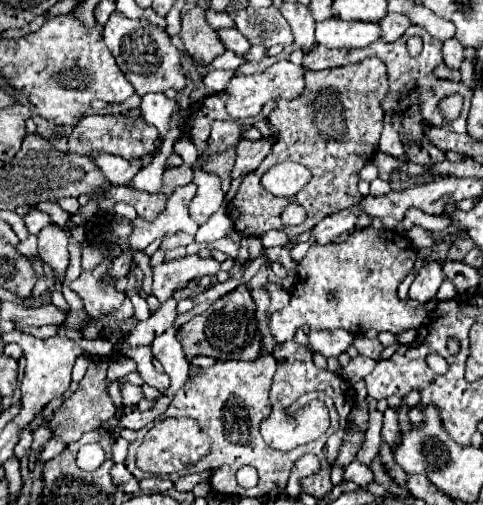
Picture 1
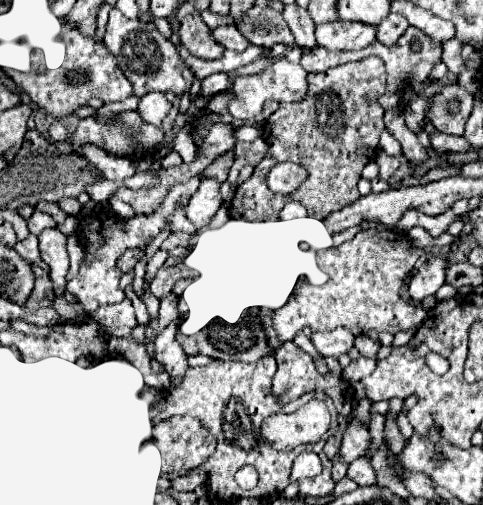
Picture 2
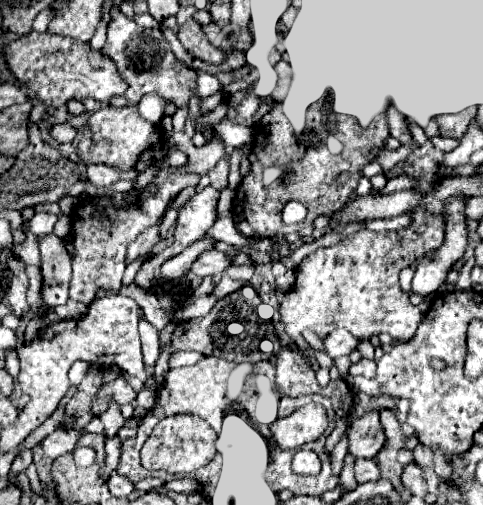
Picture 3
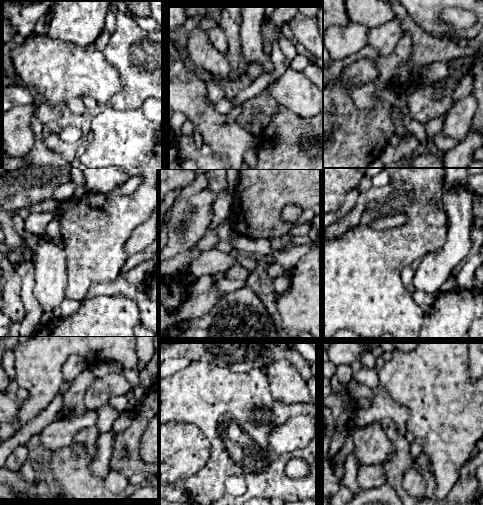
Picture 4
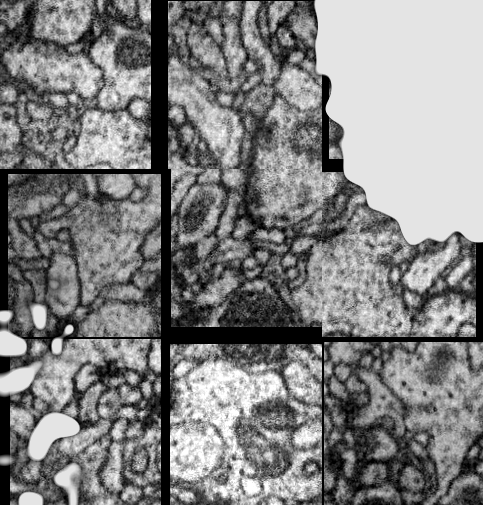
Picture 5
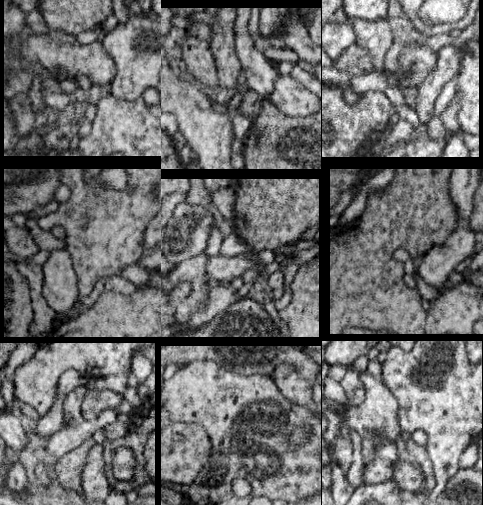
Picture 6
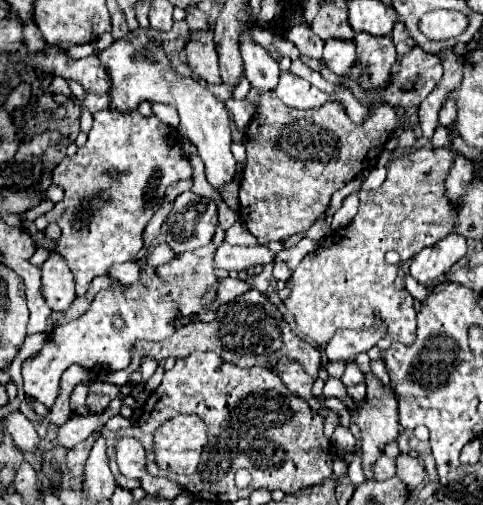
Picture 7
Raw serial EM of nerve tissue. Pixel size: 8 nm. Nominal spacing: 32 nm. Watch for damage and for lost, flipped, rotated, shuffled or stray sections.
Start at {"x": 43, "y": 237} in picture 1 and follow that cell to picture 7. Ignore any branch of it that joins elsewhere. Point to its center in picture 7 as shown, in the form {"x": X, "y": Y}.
{"x": 58, "y": 288}

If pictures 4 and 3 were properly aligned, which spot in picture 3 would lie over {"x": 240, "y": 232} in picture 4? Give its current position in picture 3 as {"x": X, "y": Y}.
{"x": 243, "y": 231}

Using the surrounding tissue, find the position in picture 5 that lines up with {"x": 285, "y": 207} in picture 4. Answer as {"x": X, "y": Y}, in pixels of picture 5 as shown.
{"x": 298, "y": 196}

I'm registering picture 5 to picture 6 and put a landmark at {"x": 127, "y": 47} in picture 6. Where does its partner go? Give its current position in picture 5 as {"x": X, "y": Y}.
{"x": 112, "y": 60}

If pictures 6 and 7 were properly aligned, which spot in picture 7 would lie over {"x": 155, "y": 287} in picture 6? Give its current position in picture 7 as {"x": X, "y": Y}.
{"x": 151, "y": 287}

